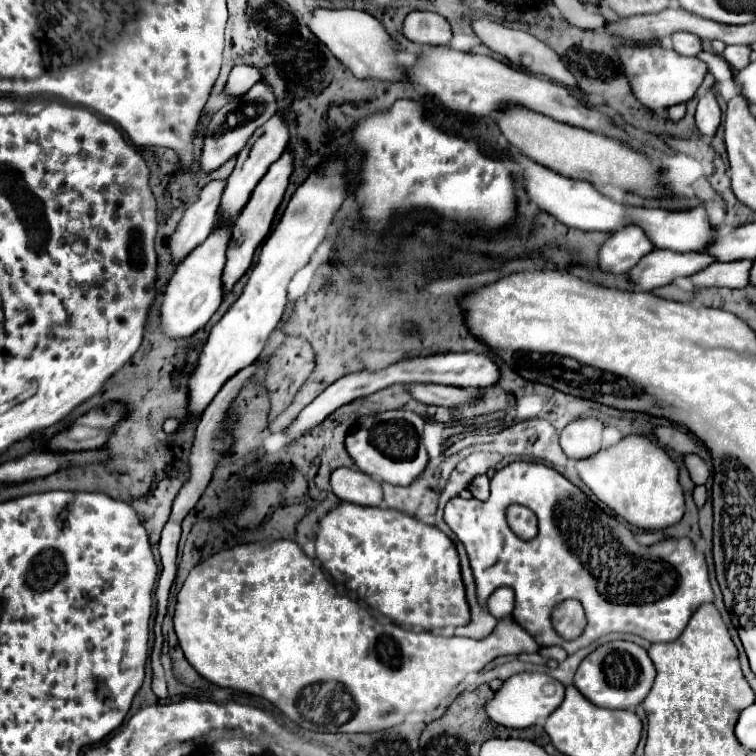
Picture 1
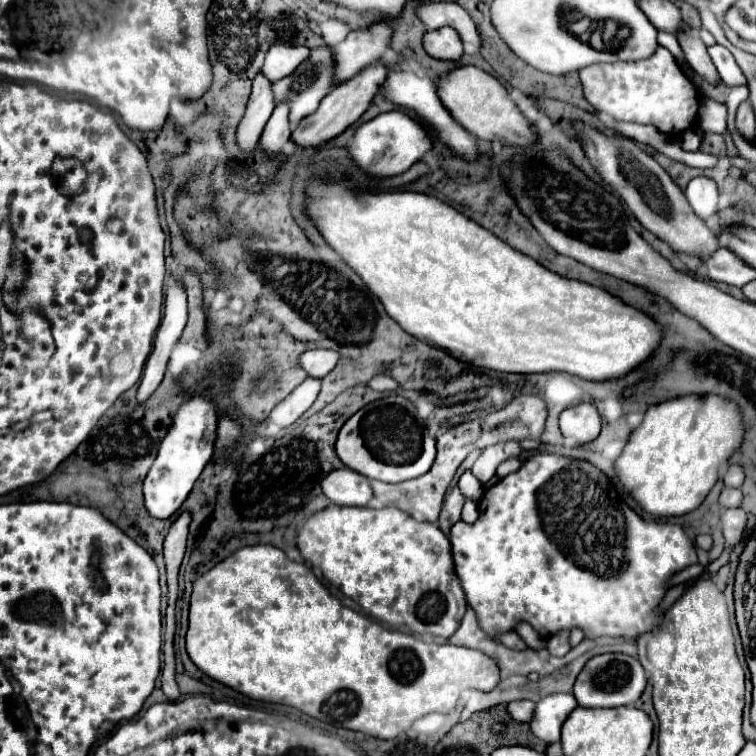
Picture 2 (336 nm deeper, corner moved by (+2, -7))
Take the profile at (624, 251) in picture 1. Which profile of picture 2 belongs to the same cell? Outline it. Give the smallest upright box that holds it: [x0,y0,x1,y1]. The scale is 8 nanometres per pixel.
[684,176,718,220]

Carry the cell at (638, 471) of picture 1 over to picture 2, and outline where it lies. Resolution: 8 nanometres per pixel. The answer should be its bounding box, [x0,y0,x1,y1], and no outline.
[614,396,742,516]

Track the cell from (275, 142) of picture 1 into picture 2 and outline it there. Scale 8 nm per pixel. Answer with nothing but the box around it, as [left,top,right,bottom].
[332,24,392,84]

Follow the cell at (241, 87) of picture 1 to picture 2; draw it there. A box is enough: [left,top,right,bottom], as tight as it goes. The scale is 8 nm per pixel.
[262,44,310,82]

